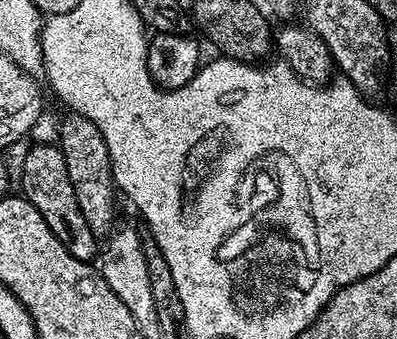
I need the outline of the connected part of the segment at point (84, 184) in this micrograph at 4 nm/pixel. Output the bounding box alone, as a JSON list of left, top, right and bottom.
[58,111,118,239]

